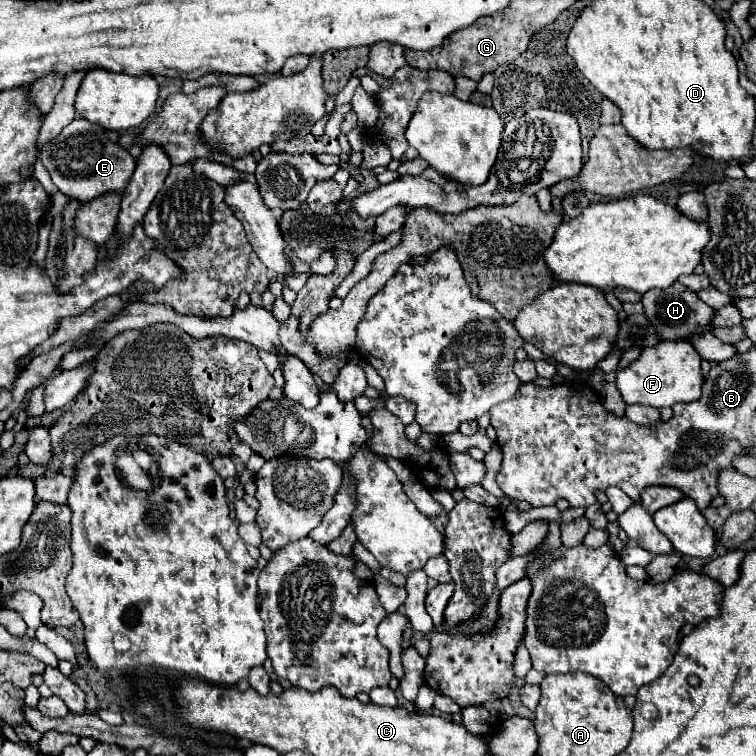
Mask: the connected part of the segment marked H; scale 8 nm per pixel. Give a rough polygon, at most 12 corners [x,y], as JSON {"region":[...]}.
{"region":[[679,281],[643,295],[663,341],[709,327],[711,307]]}

